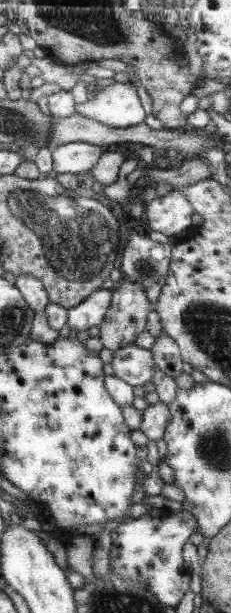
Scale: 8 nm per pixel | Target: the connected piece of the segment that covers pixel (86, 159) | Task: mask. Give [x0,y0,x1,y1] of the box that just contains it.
[52,142,101,173]

